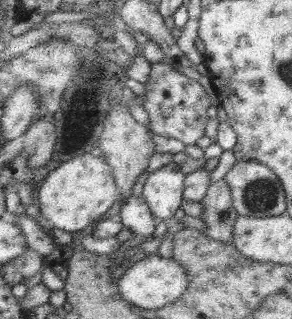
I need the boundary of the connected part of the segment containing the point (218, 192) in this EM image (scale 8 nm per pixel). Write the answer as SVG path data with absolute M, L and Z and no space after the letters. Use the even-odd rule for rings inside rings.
M225 179L211 182L205 197L199 202L204 209L199 218L207 226L206 236L212 240L219 240L231 244L231 228L238 216L230 202L229 187Z

